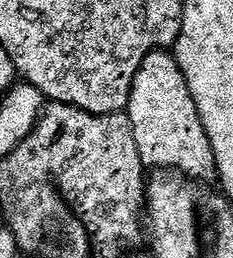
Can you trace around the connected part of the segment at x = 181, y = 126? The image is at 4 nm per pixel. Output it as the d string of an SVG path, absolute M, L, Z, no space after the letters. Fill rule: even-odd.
M160 50L145 58L141 70L137 70L125 115L133 126L139 163L147 170L174 170L200 182L216 175L213 146L205 134L201 114L197 114L197 102L193 102L185 74L181 74L181 66L170 51Z

